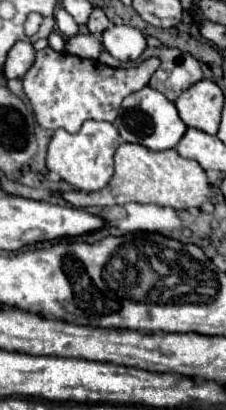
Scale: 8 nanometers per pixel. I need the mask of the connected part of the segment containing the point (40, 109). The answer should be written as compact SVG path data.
M46 47L36 53L36 63L24 75L24 93L30 99L36 121L44 129L66 129L68 133L78 133L82 123L88 119L96 121L114 121L118 117L122 99L134 91L140 91L148 85L152 73L158 67L158 59L152 57L140 67L132 69L112 69L100 61L80 59L68 53L56 53Z

